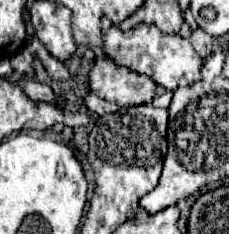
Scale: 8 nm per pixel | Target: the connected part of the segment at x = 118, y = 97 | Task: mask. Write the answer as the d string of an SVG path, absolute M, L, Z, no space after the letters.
M97 57L89 71L89 87L99 93L101 99L123 105L143 105L151 103L157 91L157 83L141 73L117 65L111 59Z

